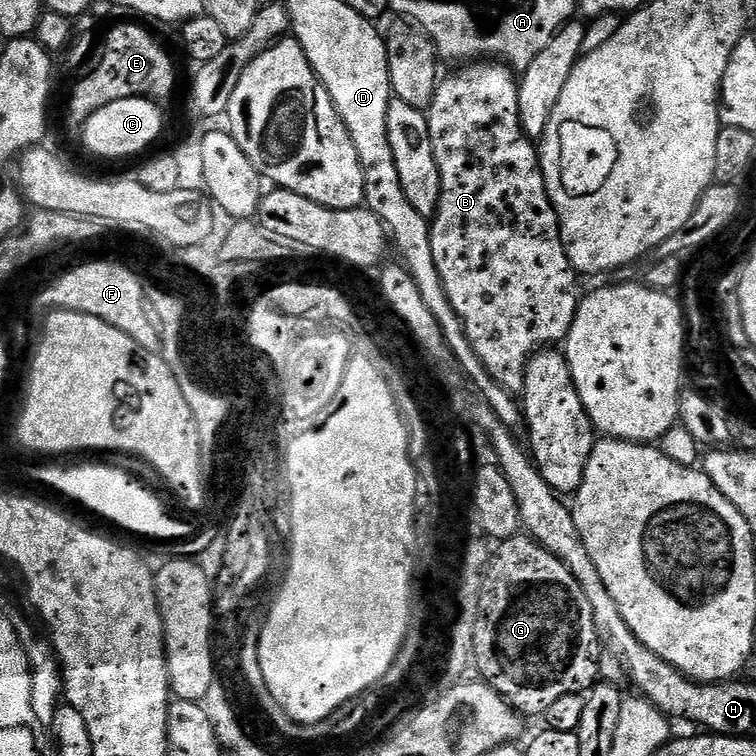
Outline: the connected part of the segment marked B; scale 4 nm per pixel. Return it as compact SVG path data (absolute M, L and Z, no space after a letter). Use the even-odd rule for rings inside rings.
M468 62L457 68L460 68L457 72L450 73L445 80L443 77L437 83L432 104L426 109L430 142L434 146L434 158L440 175L438 210L430 220L432 230L430 250L434 250L434 263L438 265L438 274L442 274L442 286L446 286L446 298L450 298L450 306L454 306L454 314L458 314L470 346L478 354L489 374L501 386L510 393L520 394L523 393L528 363L531 362L533 356L549 346L559 345L556 344L559 340L561 343L568 339L568 332L572 329L572 323L576 317L578 303L576 279L578 279L578 273L572 267L570 258L564 249L564 239L560 237L560 219L546 190L544 171L540 169L537 145L529 140L528 135L520 125L518 80L513 69L500 62Z

